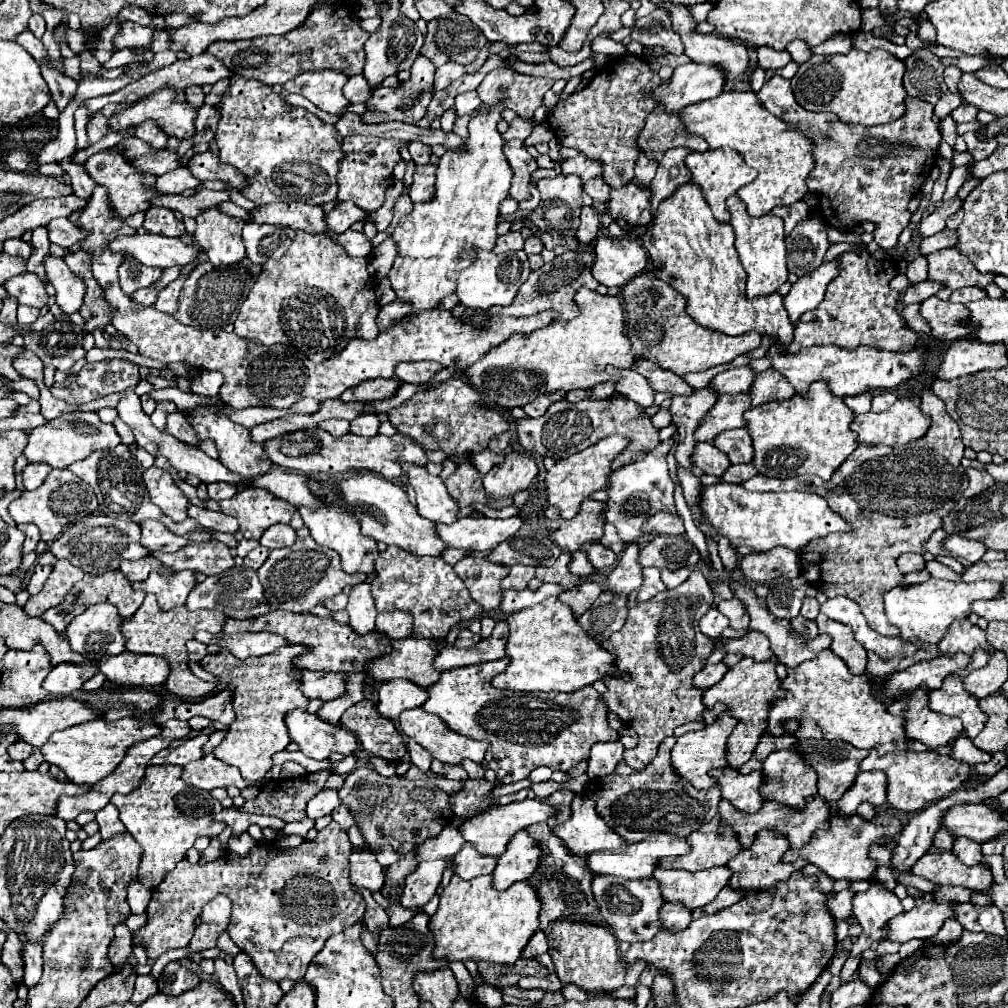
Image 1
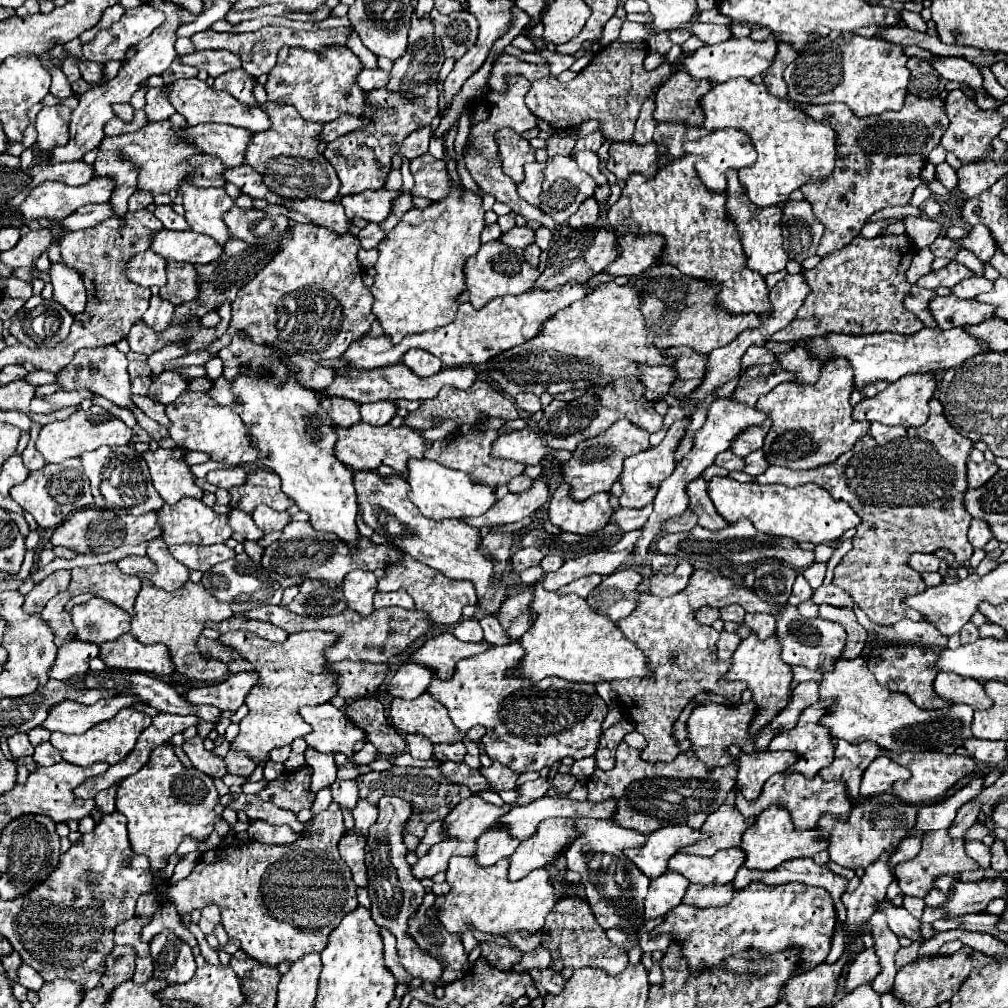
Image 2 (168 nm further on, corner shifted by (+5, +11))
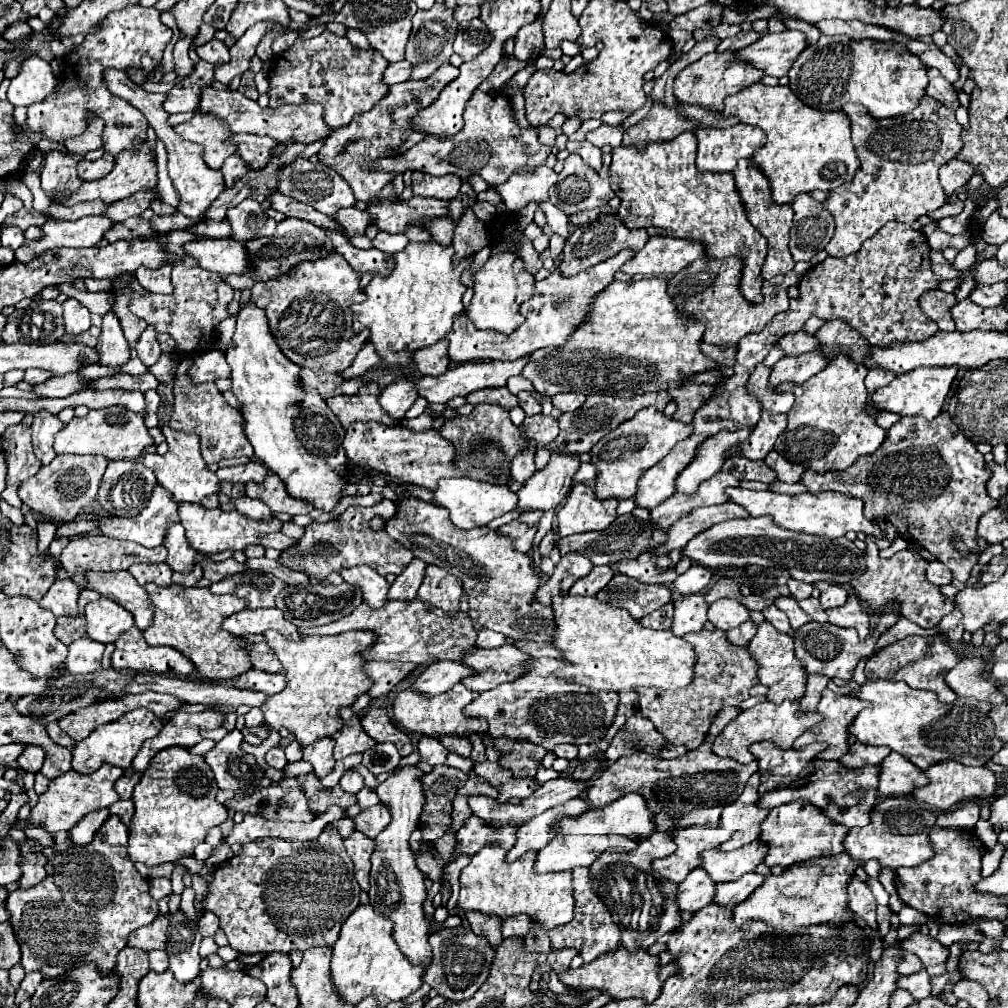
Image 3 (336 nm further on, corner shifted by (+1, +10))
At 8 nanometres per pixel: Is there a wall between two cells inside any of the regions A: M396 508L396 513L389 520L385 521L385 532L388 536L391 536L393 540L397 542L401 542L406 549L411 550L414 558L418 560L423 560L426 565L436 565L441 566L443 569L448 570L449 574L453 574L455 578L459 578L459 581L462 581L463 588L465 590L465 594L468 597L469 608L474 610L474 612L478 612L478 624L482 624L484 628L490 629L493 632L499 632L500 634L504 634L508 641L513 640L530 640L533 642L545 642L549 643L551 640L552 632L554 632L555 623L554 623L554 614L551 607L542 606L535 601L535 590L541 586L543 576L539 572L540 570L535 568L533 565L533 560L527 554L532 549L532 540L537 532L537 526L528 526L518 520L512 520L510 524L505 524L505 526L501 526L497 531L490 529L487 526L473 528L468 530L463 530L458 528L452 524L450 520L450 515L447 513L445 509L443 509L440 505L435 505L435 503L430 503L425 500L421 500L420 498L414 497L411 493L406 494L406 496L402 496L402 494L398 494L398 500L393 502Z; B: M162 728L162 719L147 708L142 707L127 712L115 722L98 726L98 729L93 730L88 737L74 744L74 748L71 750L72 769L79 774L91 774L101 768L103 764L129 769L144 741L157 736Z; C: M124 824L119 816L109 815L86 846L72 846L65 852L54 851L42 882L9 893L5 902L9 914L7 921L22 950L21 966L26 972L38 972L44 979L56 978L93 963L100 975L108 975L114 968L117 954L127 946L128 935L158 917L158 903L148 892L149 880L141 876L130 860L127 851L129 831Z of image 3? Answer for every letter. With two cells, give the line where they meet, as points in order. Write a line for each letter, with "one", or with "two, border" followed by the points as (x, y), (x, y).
A: two, border (496, 532), (508, 537), (515, 550), (526, 553)
B: one
C: one

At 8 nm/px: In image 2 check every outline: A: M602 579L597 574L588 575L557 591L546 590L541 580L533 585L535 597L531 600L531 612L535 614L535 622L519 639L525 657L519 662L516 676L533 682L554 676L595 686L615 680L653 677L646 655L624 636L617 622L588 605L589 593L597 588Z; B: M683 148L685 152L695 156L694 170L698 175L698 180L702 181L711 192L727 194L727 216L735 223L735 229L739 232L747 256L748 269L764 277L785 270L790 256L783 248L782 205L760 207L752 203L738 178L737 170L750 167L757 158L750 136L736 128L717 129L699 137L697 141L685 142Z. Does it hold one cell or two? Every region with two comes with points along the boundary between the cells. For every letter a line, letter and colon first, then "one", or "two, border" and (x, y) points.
A: two, border (556, 591), (562, 594), (574, 592), (586, 598)
B: two, border (736, 170), (731, 168), (726, 173), (725, 192)

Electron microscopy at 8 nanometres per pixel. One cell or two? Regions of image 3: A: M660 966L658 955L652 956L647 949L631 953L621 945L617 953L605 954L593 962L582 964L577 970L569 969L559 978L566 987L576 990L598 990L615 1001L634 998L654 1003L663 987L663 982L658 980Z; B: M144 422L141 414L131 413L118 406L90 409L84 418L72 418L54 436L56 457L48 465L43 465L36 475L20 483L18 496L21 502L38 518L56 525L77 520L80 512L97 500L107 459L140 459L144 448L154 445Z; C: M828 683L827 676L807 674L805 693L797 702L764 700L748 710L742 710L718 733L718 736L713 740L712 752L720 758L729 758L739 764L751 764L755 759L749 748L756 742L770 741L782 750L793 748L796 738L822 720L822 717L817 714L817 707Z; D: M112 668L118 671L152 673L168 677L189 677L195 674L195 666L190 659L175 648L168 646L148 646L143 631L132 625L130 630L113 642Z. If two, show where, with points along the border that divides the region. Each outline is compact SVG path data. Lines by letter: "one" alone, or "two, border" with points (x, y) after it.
A: one
B: two, border (56, 455), (63, 453), (101, 454), (106, 459)
C: two, border (797, 702), (799, 714), (812, 710), (816, 711)
D: one

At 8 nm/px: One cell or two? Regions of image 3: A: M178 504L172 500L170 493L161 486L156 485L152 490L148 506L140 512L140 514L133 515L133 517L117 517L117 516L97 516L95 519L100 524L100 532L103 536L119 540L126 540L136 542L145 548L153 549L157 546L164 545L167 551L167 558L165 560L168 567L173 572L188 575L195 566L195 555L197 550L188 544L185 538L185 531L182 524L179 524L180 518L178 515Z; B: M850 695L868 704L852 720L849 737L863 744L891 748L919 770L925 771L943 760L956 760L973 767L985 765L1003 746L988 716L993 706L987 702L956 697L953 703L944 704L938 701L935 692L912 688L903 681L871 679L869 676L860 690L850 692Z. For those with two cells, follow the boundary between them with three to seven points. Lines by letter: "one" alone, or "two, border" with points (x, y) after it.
A: two, border (178, 523), (174, 522), (167, 529), (163, 537), (163, 544)
B: one

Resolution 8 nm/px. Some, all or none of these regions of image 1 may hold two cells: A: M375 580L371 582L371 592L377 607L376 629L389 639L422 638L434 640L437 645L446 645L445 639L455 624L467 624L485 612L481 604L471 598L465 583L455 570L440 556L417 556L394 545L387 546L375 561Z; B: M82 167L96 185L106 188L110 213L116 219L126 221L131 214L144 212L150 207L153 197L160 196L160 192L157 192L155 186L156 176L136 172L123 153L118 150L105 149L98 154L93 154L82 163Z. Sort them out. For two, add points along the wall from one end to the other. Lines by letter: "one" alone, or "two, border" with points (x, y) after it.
A: two, border (378, 613), (396, 610), (406, 611), (411, 617), (411, 636)
B: one

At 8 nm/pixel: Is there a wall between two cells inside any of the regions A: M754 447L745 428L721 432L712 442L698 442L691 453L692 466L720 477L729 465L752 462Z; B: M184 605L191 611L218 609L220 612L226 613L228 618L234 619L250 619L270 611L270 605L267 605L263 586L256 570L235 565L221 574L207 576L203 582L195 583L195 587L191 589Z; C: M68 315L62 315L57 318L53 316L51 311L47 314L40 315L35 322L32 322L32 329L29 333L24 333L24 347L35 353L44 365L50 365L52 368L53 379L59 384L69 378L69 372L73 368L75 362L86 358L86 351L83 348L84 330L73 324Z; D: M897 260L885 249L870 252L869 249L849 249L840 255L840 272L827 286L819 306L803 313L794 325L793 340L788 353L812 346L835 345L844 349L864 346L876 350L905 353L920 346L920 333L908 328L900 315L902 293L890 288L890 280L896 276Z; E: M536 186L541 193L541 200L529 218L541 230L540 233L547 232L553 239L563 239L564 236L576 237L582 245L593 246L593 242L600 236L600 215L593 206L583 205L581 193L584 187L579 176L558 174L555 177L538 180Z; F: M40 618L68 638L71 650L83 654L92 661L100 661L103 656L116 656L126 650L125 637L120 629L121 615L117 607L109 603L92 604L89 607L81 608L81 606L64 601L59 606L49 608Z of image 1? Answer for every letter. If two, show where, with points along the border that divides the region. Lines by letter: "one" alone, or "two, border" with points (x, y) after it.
A: two, border (711, 443), (726, 455), (731, 464)
B: one
C: one
D: one
E: two, border (583, 205), (579, 210), (576, 236)
F: two, border (83, 608), (66, 626), (63, 633)

